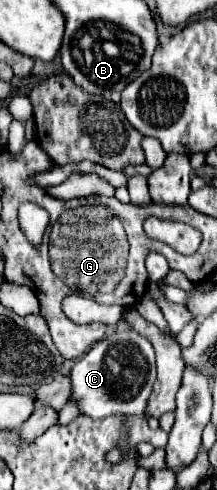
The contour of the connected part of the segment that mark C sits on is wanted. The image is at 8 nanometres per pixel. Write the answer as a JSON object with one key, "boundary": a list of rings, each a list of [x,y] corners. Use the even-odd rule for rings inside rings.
{"boundary":[[[128,328],[116,330],[104,340],[96,342],[70,370],[72,378],[72,400],[78,402],[82,414],[94,420],[106,418],[108,414],[124,412],[132,416],[146,416],[146,404],[156,378],[154,346],[146,336]]]}

